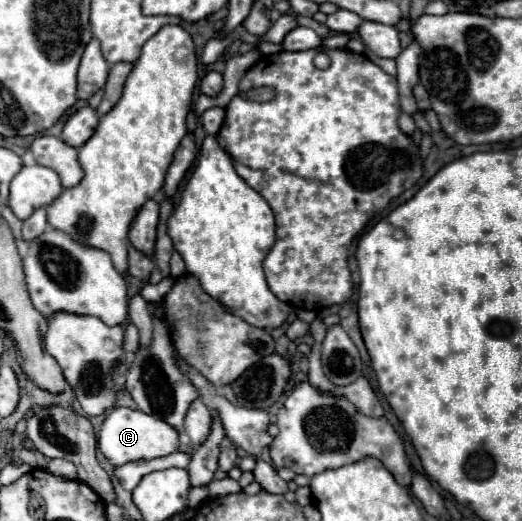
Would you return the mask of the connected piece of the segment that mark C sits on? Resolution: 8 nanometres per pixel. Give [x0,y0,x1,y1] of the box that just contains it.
[97,407,179,465]

